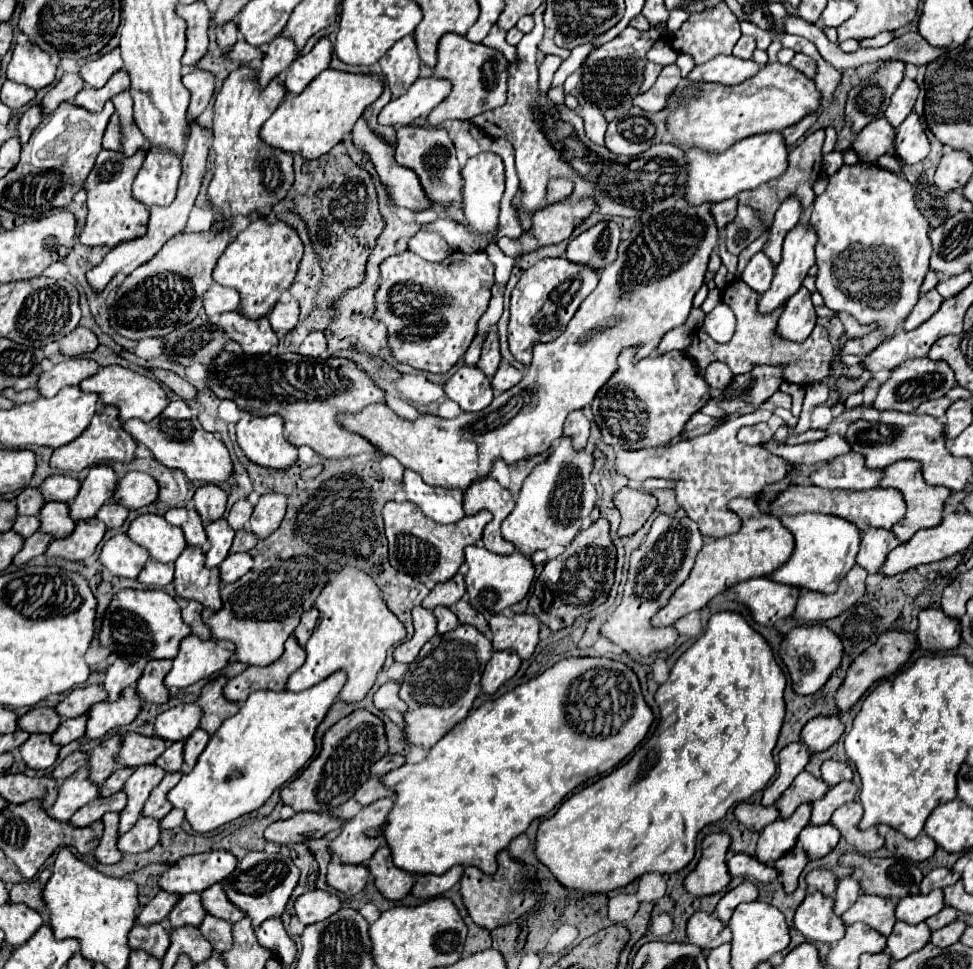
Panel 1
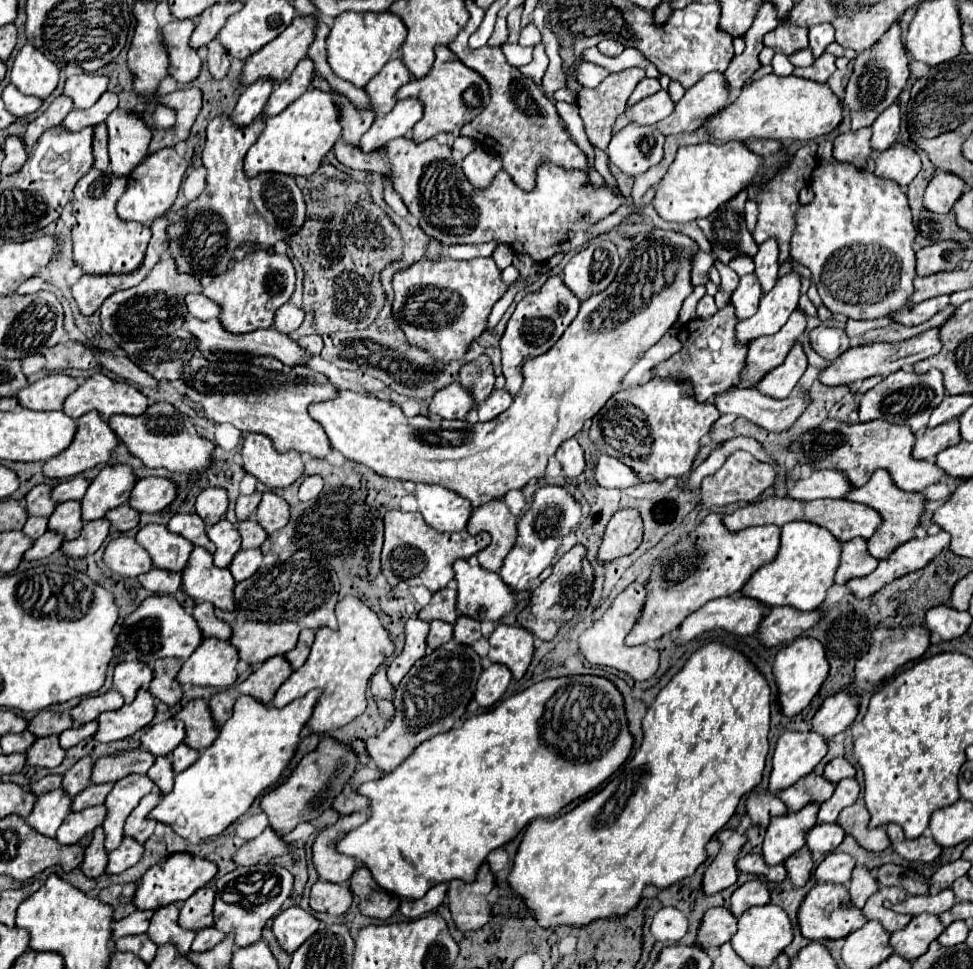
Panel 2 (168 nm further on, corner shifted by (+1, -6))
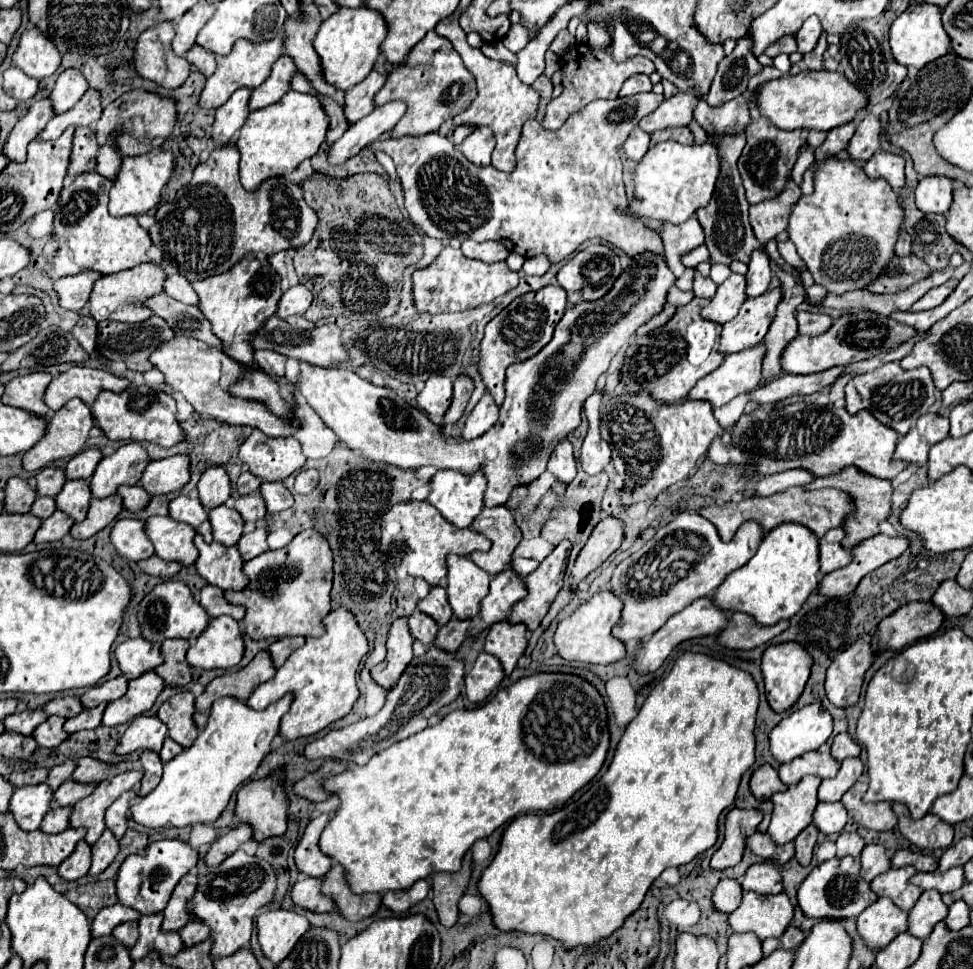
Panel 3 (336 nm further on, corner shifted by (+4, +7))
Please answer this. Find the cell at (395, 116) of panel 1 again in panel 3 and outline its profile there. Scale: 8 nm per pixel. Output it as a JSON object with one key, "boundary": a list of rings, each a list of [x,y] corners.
{"boundary":[[[390,101],[388,105],[376,107],[368,117],[362,117],[356,125],[350,125],[348,131],[330,147],[328,165],[344,165],[348,159],[358,155],[368,143],[376,141],[382,133],[390,131],[402,115],[404,103],[400,101]]]}

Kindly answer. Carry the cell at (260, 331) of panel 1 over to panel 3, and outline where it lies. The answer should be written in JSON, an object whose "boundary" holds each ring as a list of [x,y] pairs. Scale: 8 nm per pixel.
{"boundary":[[[256,351],[254,357],[256,357],[256,363],[260,363],[260,367],[264,369],[266,375],[270,375],[272,379],[284,377],[284,363],[286,363],[284,355],[280,355],[276,351]]]}

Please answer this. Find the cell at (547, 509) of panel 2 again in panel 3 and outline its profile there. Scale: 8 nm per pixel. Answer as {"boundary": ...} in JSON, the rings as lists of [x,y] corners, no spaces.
{"boundary":[[[512,567],[504,569],[504,573],[500,573],[500,577],[494,577],[490,581],[490,593],[484,597],[484,601],[480,603],[480,621],[474,623],[468,631],[470,637],[476,637],[478,633],[482,633],[484,629],[492,627],[498,621],[504,621],[510,607],[520,601],[526,595],[522,577],[516,575],[512,571]]]}

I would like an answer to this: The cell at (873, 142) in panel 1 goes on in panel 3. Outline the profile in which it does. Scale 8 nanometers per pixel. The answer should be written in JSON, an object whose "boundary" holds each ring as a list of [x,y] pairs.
{"boundary":[[[850,121],[846,125],[840,125],[836,129],[830,129],[828,135],[826,135],[826,141],[814,149],[816,161],[824,161],[824,159],[836,155],[838,151],[846,149],[854,131],[856,131],[856,123],[854,121]]]}

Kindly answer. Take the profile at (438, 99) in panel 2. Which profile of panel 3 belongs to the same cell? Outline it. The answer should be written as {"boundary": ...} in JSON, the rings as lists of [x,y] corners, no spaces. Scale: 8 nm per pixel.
{"boundary":[[[430,31],[420,43],[416,43],[410,49],[408,57],[404,59],[404,65],[398,65],[388,73],[384,87],[374,95],[374,105],[380,107],[390,101],[404,101],[406,113],[394,125],[392,137],[406,137],[438,131],[444,121],[462,113],[472,103],[474,97],[476,97],[476,83],[472,73],[464,67],[452,43]]]}

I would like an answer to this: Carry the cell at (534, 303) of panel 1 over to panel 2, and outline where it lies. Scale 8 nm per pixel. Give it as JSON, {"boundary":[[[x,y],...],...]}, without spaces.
{"boundary":[[[549,276],[547,282],[533,294],[527,294],[515,308],[515,312],[509,318],[509,324],[505,328],[505,334],[501,338],[501,352],[503,352],[503,374],[507,378],[505,390],[509,390],[513,396],[519,392],[523,384],[521,368],[525,360],[539,356],[547,352],[565,332],[565,328],[571,324],[571,320],[579,312],[581,300],[571,294],[571,290],[565,286],[561,276]]]}

